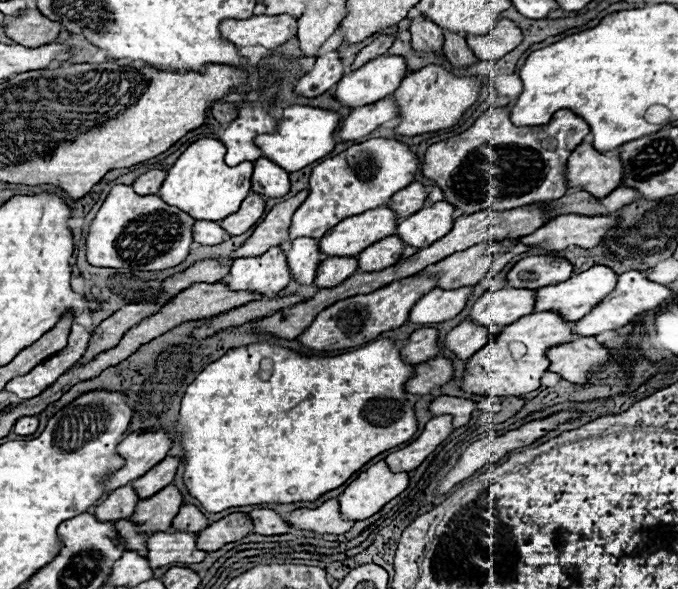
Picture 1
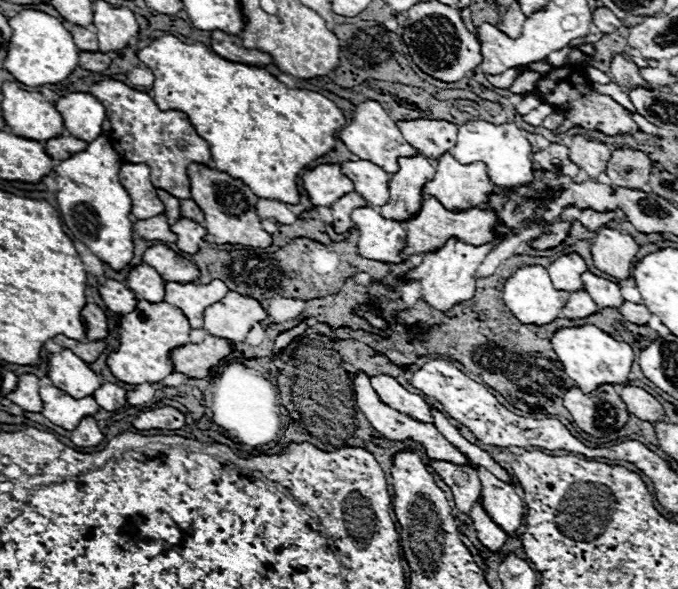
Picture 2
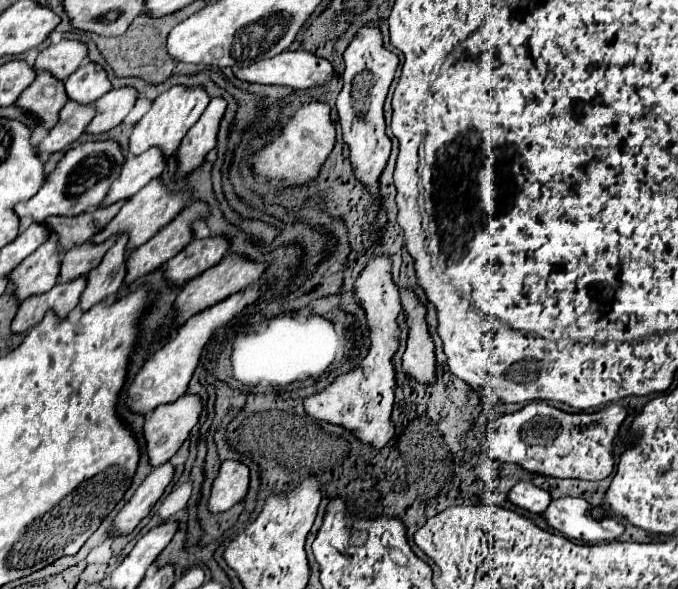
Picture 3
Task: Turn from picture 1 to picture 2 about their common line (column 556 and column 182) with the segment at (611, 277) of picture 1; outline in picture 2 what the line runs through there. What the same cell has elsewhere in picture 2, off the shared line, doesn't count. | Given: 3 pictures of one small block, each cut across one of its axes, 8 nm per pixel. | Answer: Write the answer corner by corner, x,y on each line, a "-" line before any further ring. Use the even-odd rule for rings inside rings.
212,280
210,284
180,284
180,282
166,282
164,284
164,300
172,306
178,306
192,328
202,328
202,320
204,320
204,310
222,300
222,296
226,296
228,288
222,280

